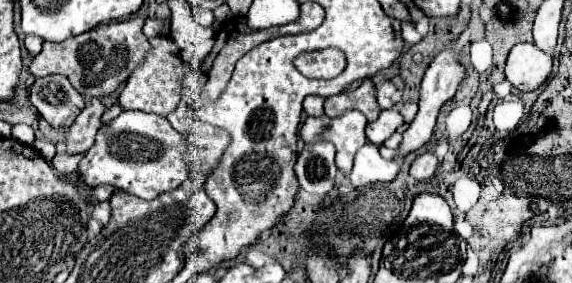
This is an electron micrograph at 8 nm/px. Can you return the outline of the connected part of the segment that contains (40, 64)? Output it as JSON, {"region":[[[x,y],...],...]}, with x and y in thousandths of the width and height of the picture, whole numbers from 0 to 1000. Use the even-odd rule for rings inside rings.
{"region":[[[231,64],[196,85],[175,85],[168,106],[147,113],[105,155],[77,148],[73,184],[52,226],[52,254],[63,276],[87,261],[112,261],[122,276],[126,304],[150,346],[185,339],[199,325],[210,297],[217,297],[241,240],[241,226],[248,226],[255,191],[266,177],[259,134],[248,113],[252,78],[255,78],[252,64]]]}

